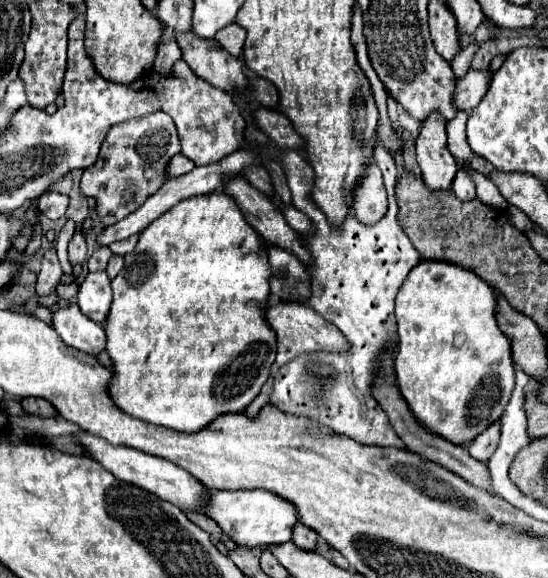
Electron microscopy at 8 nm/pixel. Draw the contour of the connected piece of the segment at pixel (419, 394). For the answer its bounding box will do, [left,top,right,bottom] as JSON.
[396,260,514,446]

